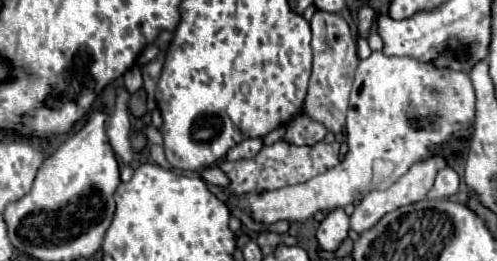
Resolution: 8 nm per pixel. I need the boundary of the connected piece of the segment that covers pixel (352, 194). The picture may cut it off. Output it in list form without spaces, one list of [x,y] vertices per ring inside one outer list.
[[[371,32],[368,44],[372,51],[381,52],[373,52],[367,60],[361,60],[355,72],[355,82],[353,82],[349,112],[347,112],[347,126],[345,126],[347,146],[349,146],[347,156],[341,160],[339,166],[303,184],[285,186],[285,188],[269,190],[261,194],[255,194],[255,192],[233,194],[231,190],[225,190],[229,202],[237,206],[239,210],[243,210],[245,214],[249,214],[251,220],[259,224],[267,224],[267,226],[281,220],[305,222],[315,212],[331,212],[335,208],[345,208],[347,204],[353,204],[365,198],[365,194],[373,190],[389,188],[413,164],[433,154],[443,154],[443,156],[453,154],[459,148],[459,144],[465,140],[465,132],[473,128],[477,108],[475,108],[475,90],[467,72],[455,72],[451,68],[437,68],[433,62],[423,62],[409,56],[403,56],[403,58],[385,56],[382,52],[382,39],[375,32]]]

